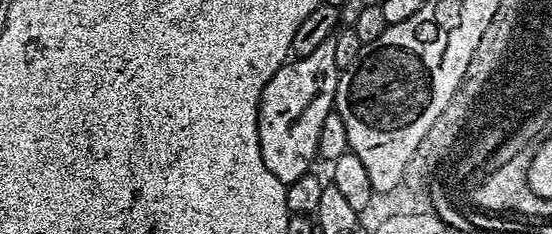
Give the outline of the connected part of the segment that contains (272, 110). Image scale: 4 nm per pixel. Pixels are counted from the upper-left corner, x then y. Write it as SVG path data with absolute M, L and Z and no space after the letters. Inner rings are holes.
M330 36L322 40L318 47L306 56L285 63L261 91L261 107L257 114L261 153L267 170L271 170L271 174L275 174L275 178L279 178L279 182L283 185L293 184L309 174L313 168L313 159L315 161L318 159L323 122L327 122L327 118L334 111L337 90L342 83L343 72L335 60L336 45L334 37Z

